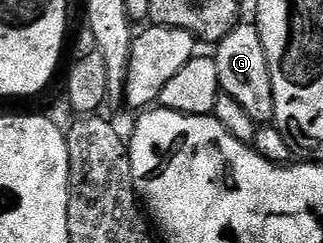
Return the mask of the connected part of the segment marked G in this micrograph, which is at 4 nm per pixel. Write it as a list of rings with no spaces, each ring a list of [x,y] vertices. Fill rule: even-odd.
[[[241,22],[234,31],[226,34],[220,43],[215,45],[214,59],[218,66],[218,78],[223,95],[234,98],[250,118],[254,118],[257,125],[264,126],[272,120],[274,114],[274,90],[268,69],[266,50],[262,46],[260,32],[255,23]]]

